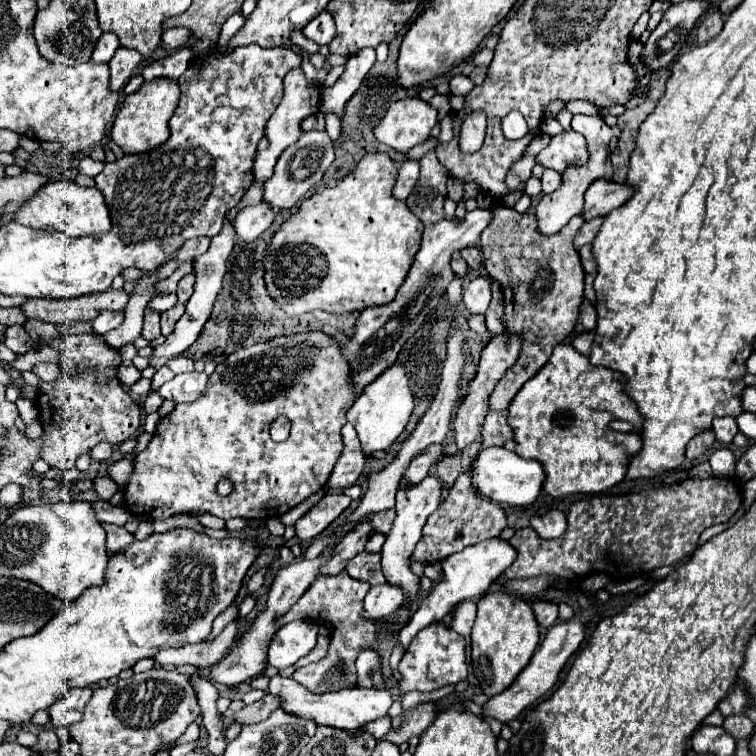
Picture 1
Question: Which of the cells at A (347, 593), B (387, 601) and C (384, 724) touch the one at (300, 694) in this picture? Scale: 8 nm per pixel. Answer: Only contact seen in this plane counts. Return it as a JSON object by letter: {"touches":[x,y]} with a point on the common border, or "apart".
{"A":{"touches":[310,690]},"B":"apart","C":{"touches":[375,719]}}

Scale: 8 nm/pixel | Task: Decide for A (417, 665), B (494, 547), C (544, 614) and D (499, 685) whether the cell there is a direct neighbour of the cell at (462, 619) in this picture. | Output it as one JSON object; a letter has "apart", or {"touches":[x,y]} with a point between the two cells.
{"A":{"touches":[456,631]},"B":{"touches":[463,601]},"C":"apart","D":{"touches":[474,618]}}

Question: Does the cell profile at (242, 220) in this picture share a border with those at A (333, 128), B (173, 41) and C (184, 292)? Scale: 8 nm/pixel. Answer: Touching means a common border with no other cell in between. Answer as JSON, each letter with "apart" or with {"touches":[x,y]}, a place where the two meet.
{"A":"apart","B":"apart","C":"apart"}

